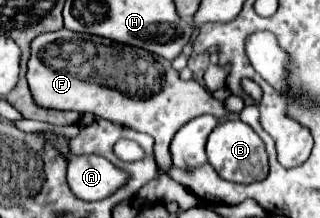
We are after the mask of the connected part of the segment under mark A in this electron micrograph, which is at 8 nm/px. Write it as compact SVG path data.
M40 131L40 133L68 161L66 177L76 197L84 201L100 201L128 183L130 175L124 169L114 167L108 159L100 155L72 155L68 147L68 141L70 141L68 137L56 135L50 131Z

